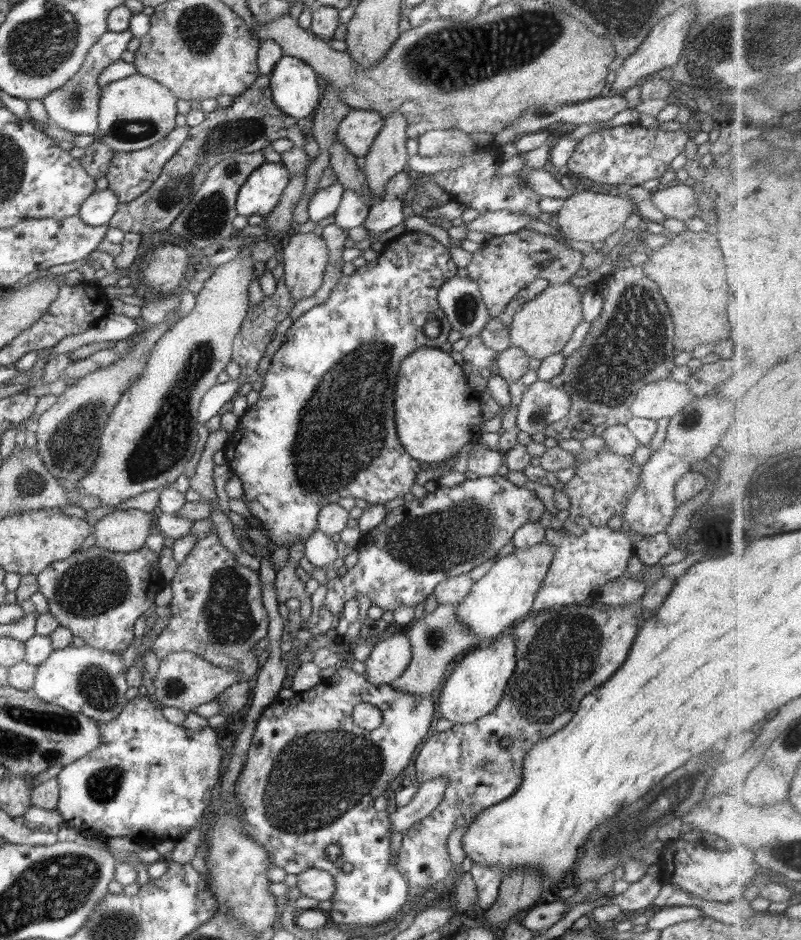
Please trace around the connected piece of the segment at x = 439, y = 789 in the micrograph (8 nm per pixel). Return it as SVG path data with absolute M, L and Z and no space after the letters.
M444 775L421 782L414 798L406 806L398 807L390 813L391 832L404 833L428 816L442 802L446 788L448 781Z

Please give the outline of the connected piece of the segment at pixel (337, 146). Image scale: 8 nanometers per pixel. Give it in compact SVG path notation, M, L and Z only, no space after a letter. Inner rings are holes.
M338 139L335 140L330 150L330 166L334 169L337 181L344 185L344 190L352 189L362 193L365 174L356 164L356 156L347 151L346 146Z

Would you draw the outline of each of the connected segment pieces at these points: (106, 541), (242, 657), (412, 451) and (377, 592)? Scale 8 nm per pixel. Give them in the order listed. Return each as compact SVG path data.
M136 508L113 511L94 523L95 545L111 552L132 553L146 544L152 514Z
M210 532L204 538L198 539L168 585L172 589L172 598L168 600L168 608L171 610L170 624L156 636L154 645L150 648L153 652L160 652L156 654L158 660L172 652L186 651L197 654L218 667L236 669L240 673L238 682L254 678L259 670L255 648L267 636L269 626L269 616L263 606L259 572L238 564L235 554L220 543L217 533Z
M420 347L417 350L414 350L407 358L402 360L400 369L398 369L398 377L396 377L394 390L394 410L396 414L395 424L398 438L406 452L412 458L418 460L418 462L429 462L434 464L434 466L444 464L452 459L454 455L458 454L464 444L471 441L476 442L481 436L482 431L480 429L484 422L482 412L480 411L481 392L468 384L468 379L466 379L466 375L464 375L464 369L462 369L462 367L452 359L451 354L448 354L448 352L443 352L441 349L436 347Z
M496 474L474 480L466 479L453 487L438 484L435 492L427 492L422 498L416 497L392 509L384 518L384 522L361 535L356 546L358 563L348 569L342 577L329 580L326 584L328 592L321 609L330 610L337 620L342 617L346 603L350 600L356 601L358 596L368 597L372 605L384 611L394 612L402 606L423 605L442 580L470 573L488 560L495 561L499 550L512 541L518 527L540 520L544 512L544 503L529 485L516 486L506 479L506 476Z

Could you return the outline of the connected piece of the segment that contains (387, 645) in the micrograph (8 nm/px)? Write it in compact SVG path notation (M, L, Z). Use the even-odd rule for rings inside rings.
M399 629L394 636L374 642L370 656L364 661L364 675L376 686L390 684L406 670L411 658L411 643L406 630Z

